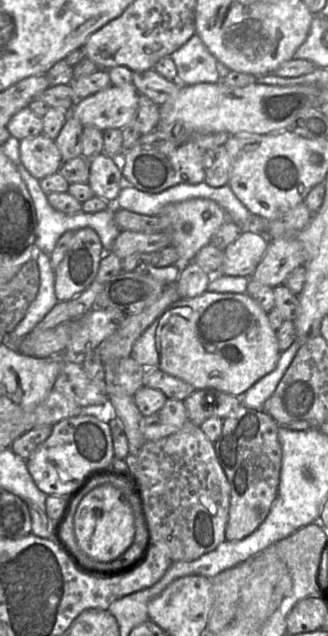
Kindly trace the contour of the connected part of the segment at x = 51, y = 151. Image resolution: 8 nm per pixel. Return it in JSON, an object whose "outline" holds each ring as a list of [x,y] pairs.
{"outline":[[[43,133],[20,140],[19,156],[26,170],[38,180],[59,172],[63,164],[55,140]]]}

